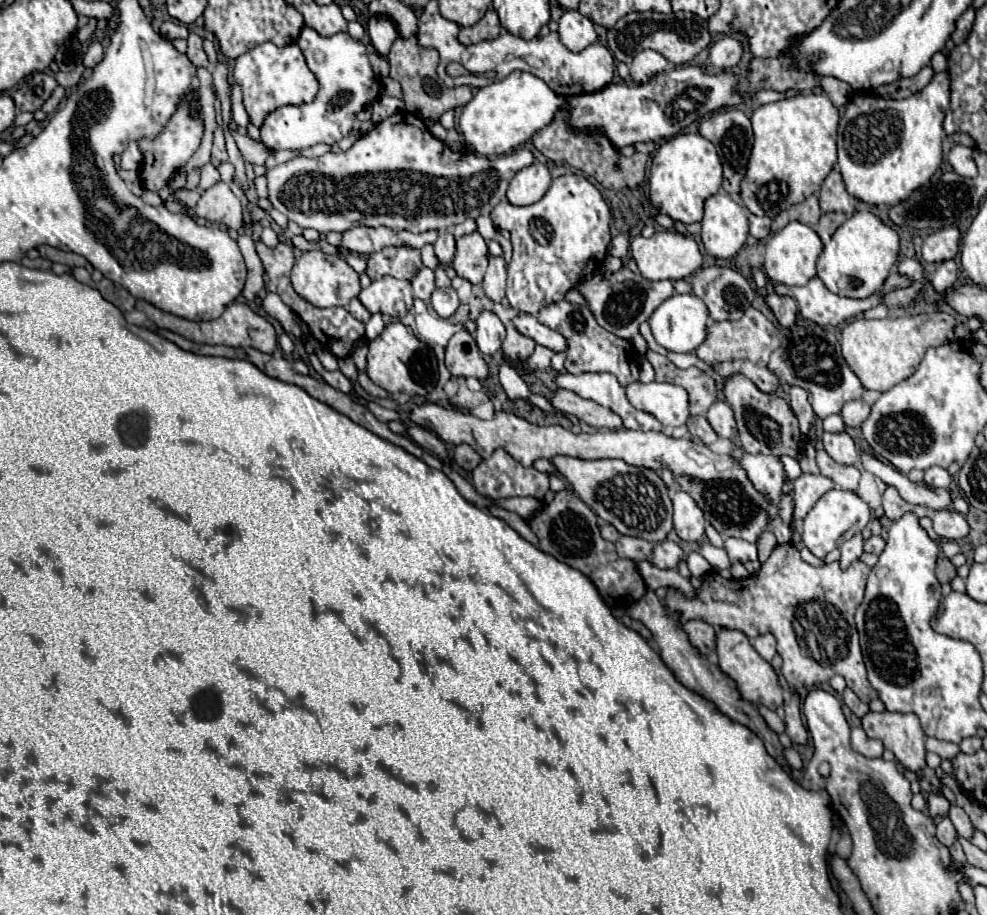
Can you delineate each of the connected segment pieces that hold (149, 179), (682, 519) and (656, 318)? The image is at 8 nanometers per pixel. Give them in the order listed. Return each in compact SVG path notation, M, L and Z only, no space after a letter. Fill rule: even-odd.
M183 103L179 107L179 111L173 115L171 123L165 127L163 135L159 135L159 139L155 139L155 141L141 139L139 141L139 147L143 151L143 163L141 163L141 171L139 171L139 175L143 179L143 187L151 189L151 191L159 191L169 181L171 173L191 159L191 155L201 145L201 137L203 137L203 121L189 117L187 103Z
M677 491L673 495L673 521L675 531L685 541L701 541L705 535L703 511L687 491Z
M689 293L689 295L671 295L667 301L663 301L655 311L653 315L649 317L649 325L651 325L651 331L653 331L653 337L655 341L669 349L669 351L675 351L675 353L689 353L693 351L697 345L703 343L705 339L705 327L707 327L707 307L705 303Z

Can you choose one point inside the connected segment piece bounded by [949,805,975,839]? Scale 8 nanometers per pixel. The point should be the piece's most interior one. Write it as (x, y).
(958, 816)

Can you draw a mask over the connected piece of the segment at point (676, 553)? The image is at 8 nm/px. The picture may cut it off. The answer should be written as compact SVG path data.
M661 541L661 543L653 545L651 563L661 567L661 569L673 569L673 567L677 567L681 557L683 557L683 551L681 551L681 547L677 543Z

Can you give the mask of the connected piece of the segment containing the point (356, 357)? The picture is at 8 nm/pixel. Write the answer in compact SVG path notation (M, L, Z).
M359 339L351 351L351 359L355 361L357 369L365 369L365 355L367 355L367 339Z

